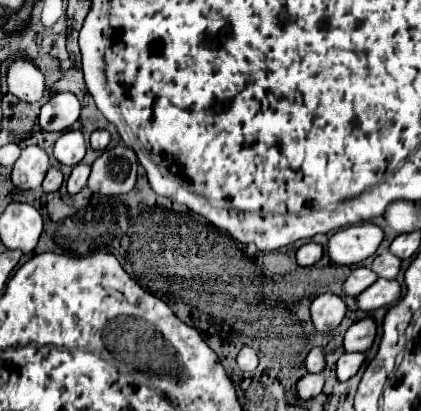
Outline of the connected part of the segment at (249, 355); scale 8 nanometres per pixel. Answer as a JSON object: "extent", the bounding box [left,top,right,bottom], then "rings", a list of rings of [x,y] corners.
{"extent":[237,349,259,371],"rings":[[[241,349],[237,355],[237,365],[241,367],[241,371],[253,371],[259,365],[257,353],[253,349]]]}

